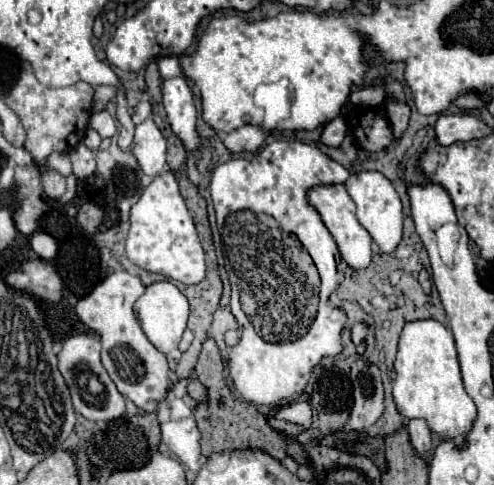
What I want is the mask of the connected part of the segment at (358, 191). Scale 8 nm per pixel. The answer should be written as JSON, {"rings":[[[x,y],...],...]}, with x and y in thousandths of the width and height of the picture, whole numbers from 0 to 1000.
{"rings":[[[735,351],[735,355],[719,355],[706,363],[706,371],[698,375],[698,392],[723,421],[723,454],[751,482],[767,515],[779,524],[796,520],[812,495],[812,474],[816,474],[816,437],[812,437],[816,425],[812,425],[808,400],[800,396],[796,379],[771,355]]]}

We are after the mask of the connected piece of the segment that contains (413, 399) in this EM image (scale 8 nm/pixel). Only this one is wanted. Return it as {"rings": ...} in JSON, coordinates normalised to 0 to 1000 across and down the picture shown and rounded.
{"rings":[[[836,660],[816,672],[800,738],[796,821],[816,862],[860,862],[889,903],[909,903],[925,920],[937,915],[937,899],[953,882],[966,841],[937,800],[921,697],[889,660]]]}

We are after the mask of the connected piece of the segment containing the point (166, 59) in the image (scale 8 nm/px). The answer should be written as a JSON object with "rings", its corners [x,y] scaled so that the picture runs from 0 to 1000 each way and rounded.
{"rings":[[[330,115],[322,124],[322,148],[326,161],[350,161],[350,157],[366,157],[366,132],[362,132],[362,115]]]}

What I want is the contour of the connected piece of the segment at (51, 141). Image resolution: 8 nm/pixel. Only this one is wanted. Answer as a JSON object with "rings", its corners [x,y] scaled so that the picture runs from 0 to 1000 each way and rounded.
{"rings":[[[47,128],[34,173],[10,194],[10,206],[55,268],[51,305],[75,334],[87,334],[107,309],[140,313],[168,289],[176,264],[172,252],[180,247],[188,223],[188,181],[172,169],[156,169],[136,181],[95,181],[71,165],[63,136]]]}

